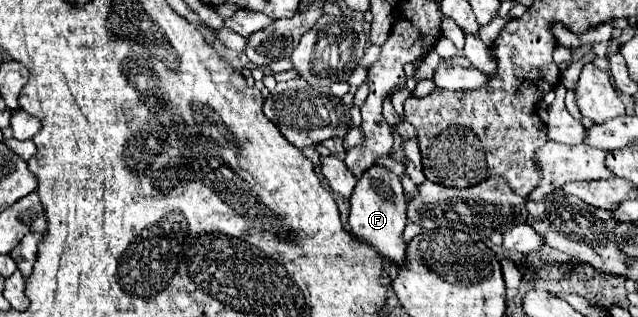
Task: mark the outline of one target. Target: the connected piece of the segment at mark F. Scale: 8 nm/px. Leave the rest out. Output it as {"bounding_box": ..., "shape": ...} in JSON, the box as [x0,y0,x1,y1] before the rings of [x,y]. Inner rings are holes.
{"bounding_box":[350,165,406,265],"shape":[[[372,165],[362,173],[350,197],[350,227],[358,239],[370,243],[388,261],[396,265],[406,263],[406,243],[402,241],[406,227],[406,195],[398,175],[382,165]]]}

